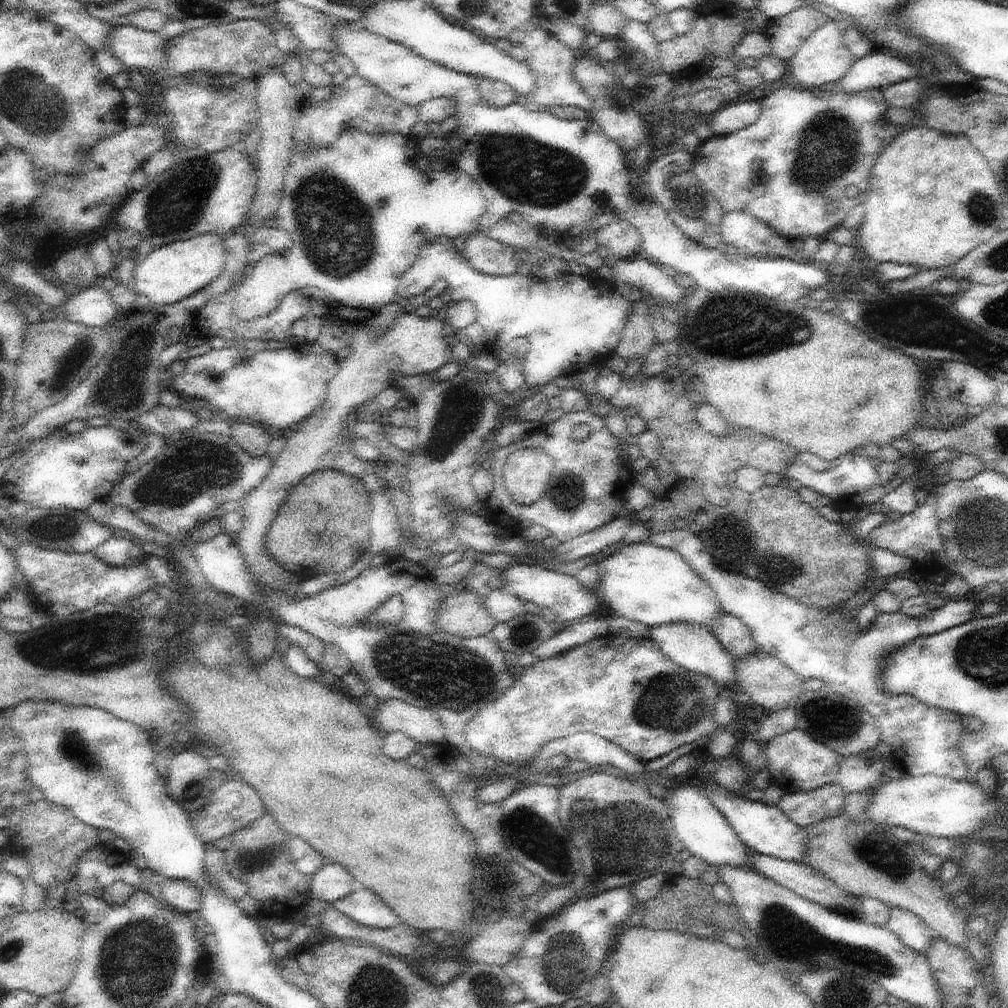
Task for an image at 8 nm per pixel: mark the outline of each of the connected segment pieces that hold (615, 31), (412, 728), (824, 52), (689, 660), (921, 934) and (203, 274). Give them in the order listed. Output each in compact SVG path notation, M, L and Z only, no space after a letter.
M609 1L603 5L594 4L589 10L590 29L602 37L619 36L620 30L630 19L616 5Z
M388 699L370 714L376 720L374 723L386 730L385 734L402 731L417 743L449 746L445 726L438 714L431 710L398 699Z
M828 19L822 28L811 34L806 42L798 48L796 54L789 61L789 72L799 80L802 86L808 89L814 86L818 89L818 86L822 86L822 84L839 81L846 76L856 61L857 58L846 46L842 25L838 21Z
M684 621L659 624L651 628L649 638L660 647L660 650L668 658L671 658L674 662L686 668L686 670L711 676L720 689L724 689L726 686L728 688L730 686L738 688L736 660L720 644L720 641L714 636L710 627Z
M891 908L891 917L887 927L893 930L904 944L918 952L925 953L934 938L933 932L922 918L903 908Z
M204 233L155 247L150 254L130 265L130 271L133 274L131 286L137 293L147 296L151 305L171 305L196 294L205 286L213 283L224 272L226 257L225 241L214 233Z

